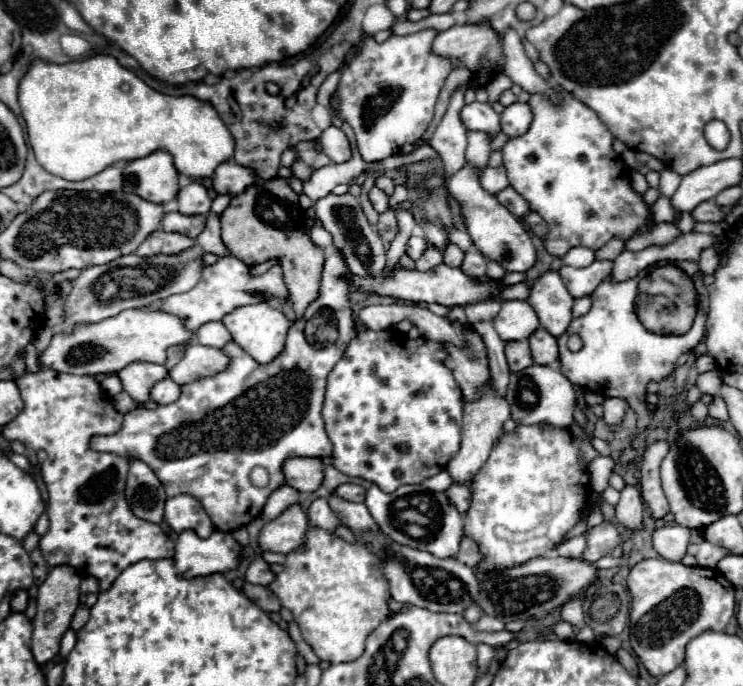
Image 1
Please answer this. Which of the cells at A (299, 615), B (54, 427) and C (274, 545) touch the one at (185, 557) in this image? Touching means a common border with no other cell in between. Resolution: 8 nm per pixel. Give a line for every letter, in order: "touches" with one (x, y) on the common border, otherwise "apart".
A: apart
B: touches (173, 550)
C: apart

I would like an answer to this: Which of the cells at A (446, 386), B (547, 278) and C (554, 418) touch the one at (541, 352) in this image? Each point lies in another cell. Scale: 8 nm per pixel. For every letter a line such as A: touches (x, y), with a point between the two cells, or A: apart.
A: apart
B: touches (548, 332)
C: touches (545, 364)

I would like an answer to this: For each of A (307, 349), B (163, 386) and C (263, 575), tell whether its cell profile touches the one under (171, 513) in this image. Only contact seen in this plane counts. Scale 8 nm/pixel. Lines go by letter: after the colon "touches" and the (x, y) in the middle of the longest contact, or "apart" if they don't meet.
A: touches (199, 503)
B: apart
C: apart

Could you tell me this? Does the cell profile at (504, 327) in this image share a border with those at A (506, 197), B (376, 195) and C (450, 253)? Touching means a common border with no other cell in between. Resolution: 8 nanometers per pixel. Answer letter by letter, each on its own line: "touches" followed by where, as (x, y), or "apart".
A: apart
B: apart
C: apart

